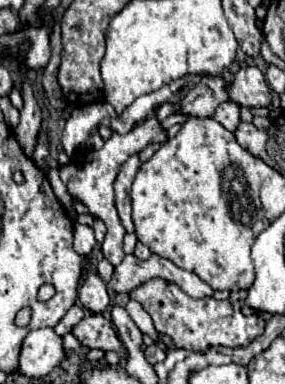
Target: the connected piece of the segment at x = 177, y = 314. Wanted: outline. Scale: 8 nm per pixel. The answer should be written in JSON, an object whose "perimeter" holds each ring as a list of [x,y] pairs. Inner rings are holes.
{"perimeter":[[[150,279],[130,293],[130,299],[138,301],[152,317],[156,331],[166,333],[172,339],[174,349],[190,349],[190,351],[206,351],[210,345],[228,345],[228,347],[244,347],[254,341],[264,331],[264,321],[258,315],[242,315],[236,313],[230,301],[216,301],[214,297],[192,299],[178,285],[168,283],[164,279]]]}

